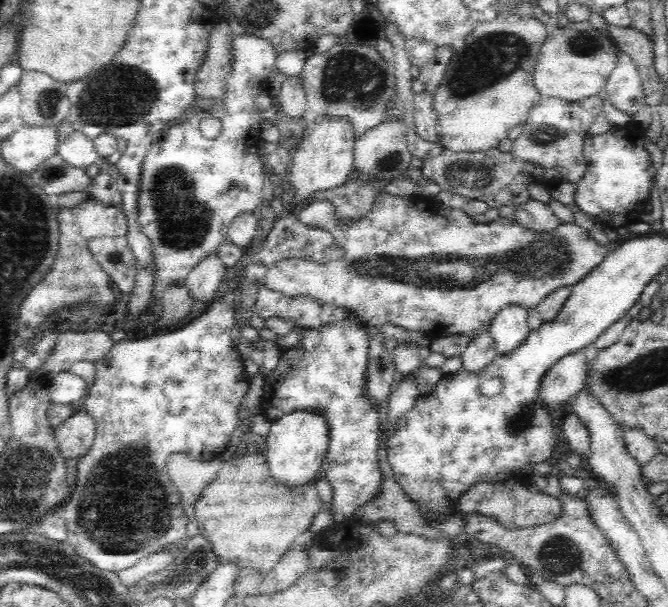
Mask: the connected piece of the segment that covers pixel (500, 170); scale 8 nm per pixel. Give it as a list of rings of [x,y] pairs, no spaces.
[[[442,149],[438,157],[429,159],[421,169],[423,177],[432,178],[440,185],[441,191],[458,194],[469,201],[479,201],[486,204],[489,209],[510,206],[512,210],[518,211],[532,198],[532,184],[540,182],[550,192],[556,182],[546,174],[544,166],[532,163],[522,163],[514,160],[512,154],[502,152],[498,149],[486,150],[485,152],[450,152]]]

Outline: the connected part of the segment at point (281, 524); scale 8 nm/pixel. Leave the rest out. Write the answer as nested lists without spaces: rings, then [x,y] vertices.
[[[250,454],[232,462],[224,461],[222,470],[214,478],[212,484],[203,490],[202,496],[194,504],[193,518],[202,534],[212,547],[217,560],[217,566],[232,565],[238,568],[249,568],[265,573],[272,570],[281,556],[288,552],[295,543],[294,540],[304,534],[310,526],[315,512],[323,506],[316,485],[309,483],[300,486],[298,490],[284,490],[275,482],[270,482],[266,472],[266,462],[262,456]]]

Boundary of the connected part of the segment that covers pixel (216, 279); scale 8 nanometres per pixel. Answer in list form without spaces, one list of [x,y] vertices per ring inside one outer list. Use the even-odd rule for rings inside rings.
[[[213,253],[203,258],[181,283],[194,304],[212,302],[225,274],[225,268]]]

